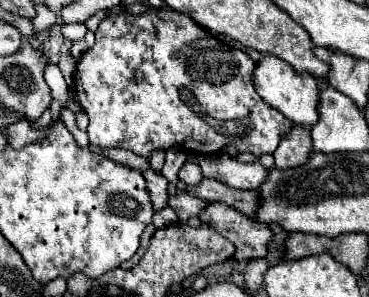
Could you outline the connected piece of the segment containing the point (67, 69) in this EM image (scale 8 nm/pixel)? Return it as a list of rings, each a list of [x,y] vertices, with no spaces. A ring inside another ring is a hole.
[[[69,53],[68,55],[63,56],[58,64],[69,86],[74,85],[77,63],[77,60]]]

